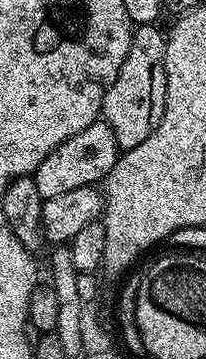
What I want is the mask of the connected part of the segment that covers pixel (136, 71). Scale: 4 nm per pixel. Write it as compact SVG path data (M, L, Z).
M140 24L131 33L129 48L121 68L117 70L117 78L108 86L103 99L102 123L113 130L113 138L120 149L141 146L149 134L157 126L163 116L165 102L165 66L163 51L165 50L164 29L155 24Z

